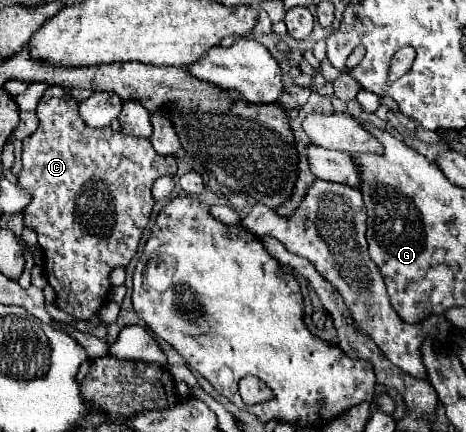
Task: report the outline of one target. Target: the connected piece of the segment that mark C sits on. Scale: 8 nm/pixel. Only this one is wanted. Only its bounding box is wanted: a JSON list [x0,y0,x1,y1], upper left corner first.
[18,85,176,321]

